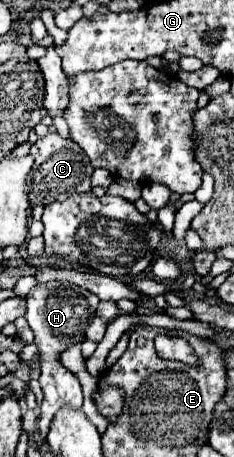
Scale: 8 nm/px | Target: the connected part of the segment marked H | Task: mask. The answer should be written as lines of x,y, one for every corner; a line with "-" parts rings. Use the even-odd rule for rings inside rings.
50,281
46,285
36,285
26,295
26,299
28,299
26,321
28,321
30,329
34,331
34,343
40,351
40,371
42,373
40,373
38,381
44,391
44,401
40,405
40,417
38,417
38,435
46,437
54,413
64,403
68,403
72,407
82,405
82,387
78,383
78,377
76,377
76,373
72,373
70,369
66,369
60,363
60,353
66,351
68,347
84,341
84,333
96,317
96,305
100,299
94,293
90,293
78,285
58,283
58,281
-
62,293
76,293
76,295
62,295

